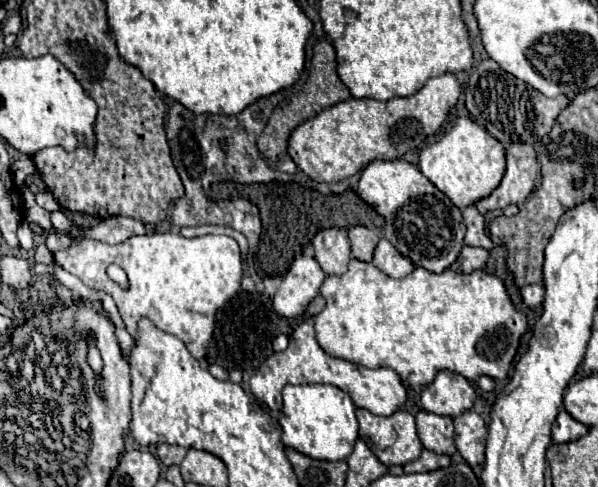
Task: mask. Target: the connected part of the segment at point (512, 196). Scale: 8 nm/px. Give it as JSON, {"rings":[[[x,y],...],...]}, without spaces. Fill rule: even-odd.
{"rings":[[[512,144],[506,150],[506,160],[506,172],[498,188],[474,204],[480,214],[502,210],[508,204],[522,204],[534,188],[534,178],[540,170],[534,148],[528,144]]]}

